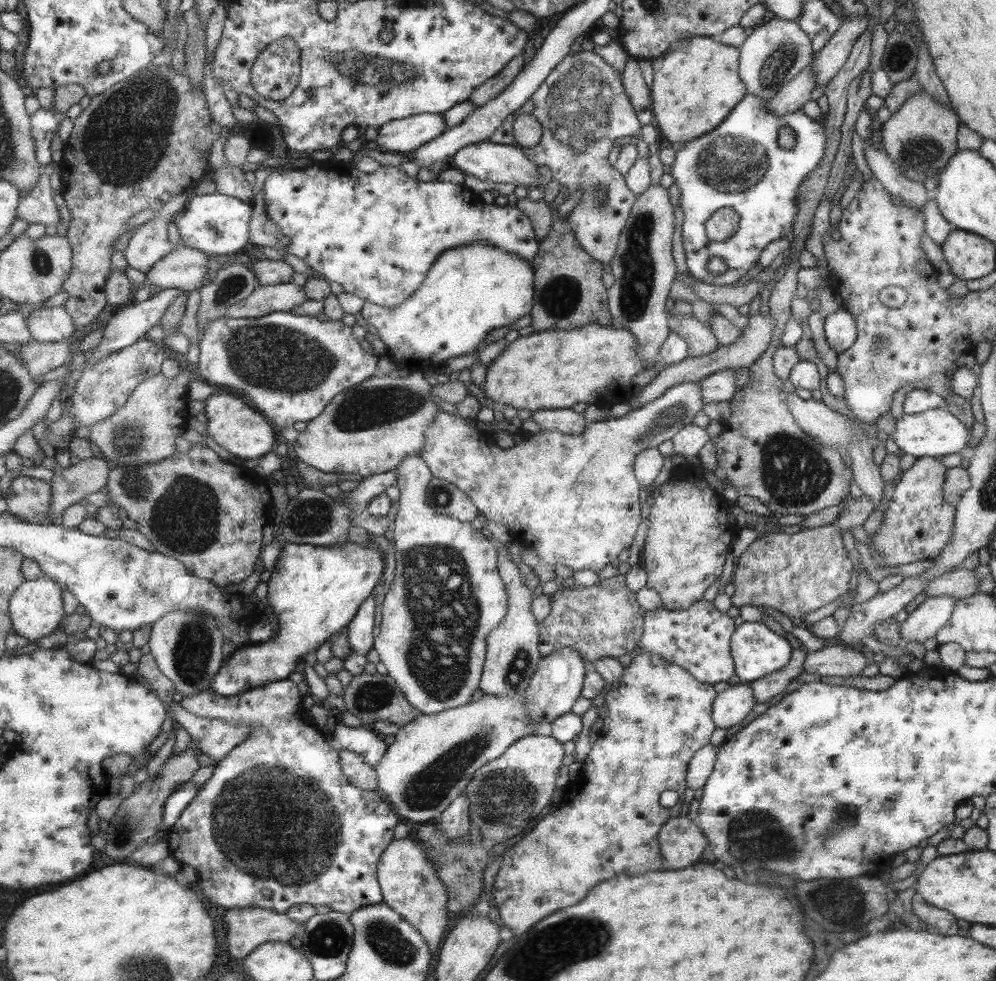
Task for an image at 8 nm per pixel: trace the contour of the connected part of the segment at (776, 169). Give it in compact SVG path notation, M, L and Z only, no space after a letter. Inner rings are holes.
M752 94L744 95L731 112L731 116L727 116L727 120L719 124L719 128L684 143L675 153L670 174L674 180L673 184L680 190L679 205L684 214L681 236L687 266L686 275L705 284L727 286L736 284L745 274L750 273L751 266L754 266L759 258L759 252L769 242L784 238L785 234L792 234L791 224L798 214L798 188L802 186L807 174L822 162L825 147L823 120L811 119L801 110L785 116L774 116L774 113L766 108L766 101ZM782 126L788 126L794 132L795 144L791 148L784 149L778 145L778 130ZM723 207L732 208L739 215L738 229L727 240L715 242L706 237L704 224L713 212ZM712 256L718 256L725 263L725 270L713 278L707 270L707 263Z

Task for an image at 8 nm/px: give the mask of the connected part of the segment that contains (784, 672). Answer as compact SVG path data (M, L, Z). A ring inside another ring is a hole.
M795 649L791 655L790 662L781 671L772 672L770 675L762 676L761 679L749 683L753 689L754 700L759 703L765 703L771 698L780 697L789 681L802 672L805 655L806 653L803 649Z

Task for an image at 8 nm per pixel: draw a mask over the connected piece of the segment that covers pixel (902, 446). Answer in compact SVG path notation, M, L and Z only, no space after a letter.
M942 407L919 414L903 414L901 418L896 420L895 428L889 436L901 452L918 459L921 457L939 458L953 454L953 452L959 452L961 448L966 446L970 433L962 421Z

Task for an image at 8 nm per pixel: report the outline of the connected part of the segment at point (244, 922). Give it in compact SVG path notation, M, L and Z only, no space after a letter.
M231 908L225 914L227 922L227 947L229 954L235 959L243 960L249 956L258 946L272 942L291 942L295 936L304 930L304 923L293 920L287 913L278 913L266 908Z

